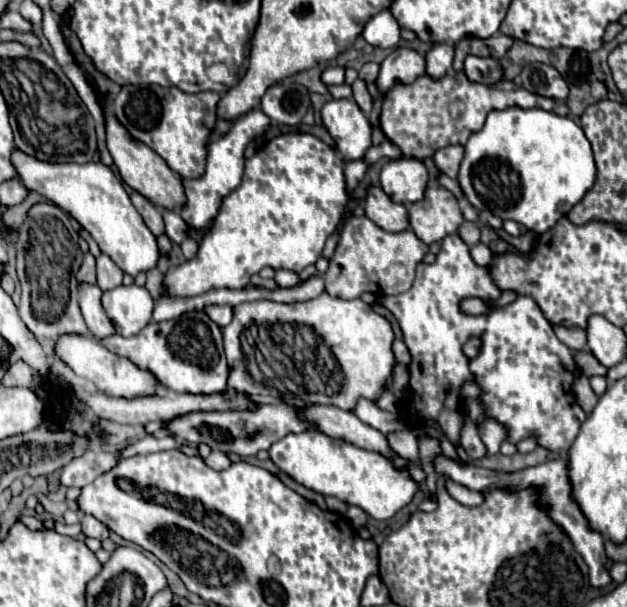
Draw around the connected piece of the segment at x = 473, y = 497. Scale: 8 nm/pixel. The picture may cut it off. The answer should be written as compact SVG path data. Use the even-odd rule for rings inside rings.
M451 479L445 481L445 489L447 489L447 493L449 493L455 501L459 501L461 505L475 507L475 505L481 505L481 503L483 503L483 493L479 493L479 491L469 491L467 487L463 487L463 485L459 485L459 483L453 483Z

